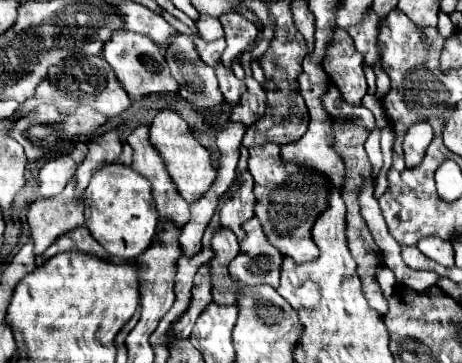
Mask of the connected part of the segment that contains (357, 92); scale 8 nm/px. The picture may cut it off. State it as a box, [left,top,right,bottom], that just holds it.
[324,27,366,105]

